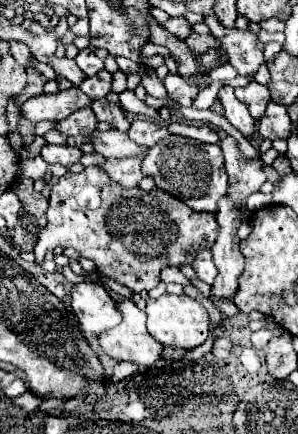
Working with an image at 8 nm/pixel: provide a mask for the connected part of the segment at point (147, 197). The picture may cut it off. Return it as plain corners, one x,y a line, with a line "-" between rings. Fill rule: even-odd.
85,167
83,173
65,173
51,187
51,197
47,207
47,227
41,231
41,237
33,253
35,253
35,263
43,265
47,251
53,251
59,245
73,247
81,253
81,257
91,259
97,265
99,273
139,293
139,291
151,291
159,283
159,273
163,267
193,265
201,249
211,249
217,231
219,225
213,213
193,211
175,195
159,187
153,187
151,191
143,191
139,187
125,189
123,185
113,181
103,169

